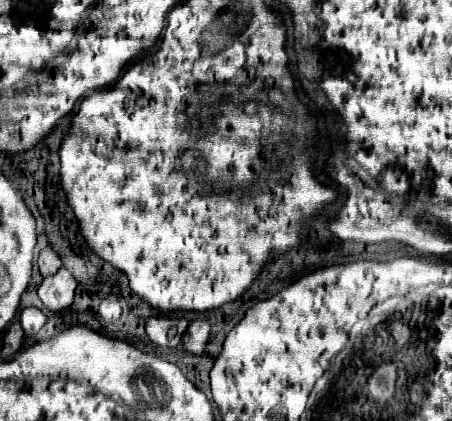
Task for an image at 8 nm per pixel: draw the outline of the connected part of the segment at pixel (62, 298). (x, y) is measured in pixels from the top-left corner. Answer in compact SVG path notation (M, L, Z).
M61 268L55 276L43 278L37 292L39 292L41 302L49 310L61 312L61 310L65 310L65 308L69 308L73 304L75 288L77 288L77 282L75 282L73 274L67 268Z

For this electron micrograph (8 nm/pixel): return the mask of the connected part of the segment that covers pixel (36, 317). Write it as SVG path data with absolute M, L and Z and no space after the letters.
M25 308L21 312L21 326L27 336L33 336L35 332L39 332L43 328L45 320L47 320L47 316L39 308Z

